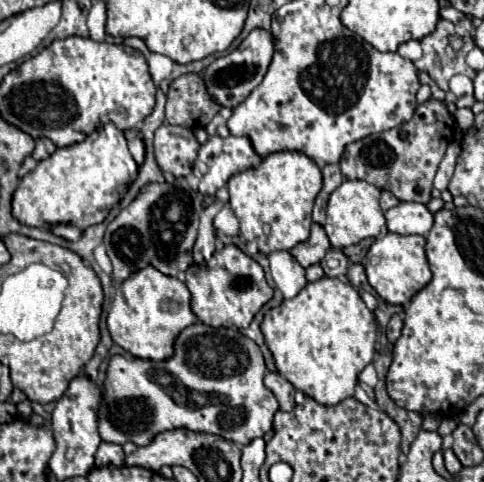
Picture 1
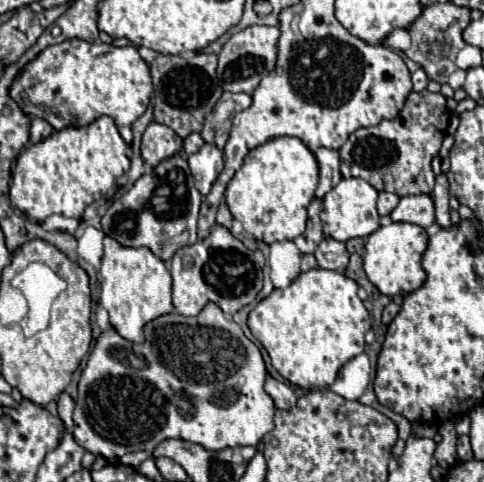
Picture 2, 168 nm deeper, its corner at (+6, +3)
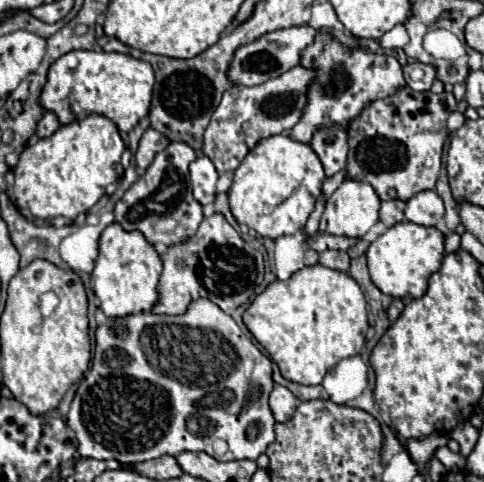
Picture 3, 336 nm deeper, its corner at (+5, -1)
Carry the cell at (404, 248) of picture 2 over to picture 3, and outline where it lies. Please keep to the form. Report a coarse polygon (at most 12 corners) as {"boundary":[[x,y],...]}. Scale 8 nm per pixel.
{"boundary":[[399,222],[371,242],[371,282],[393,298],[427,292],[443,234]]}

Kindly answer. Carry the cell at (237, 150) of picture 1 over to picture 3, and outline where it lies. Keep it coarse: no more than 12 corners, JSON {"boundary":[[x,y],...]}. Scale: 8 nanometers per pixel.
{"boundary":[[207,156],[189,166],[199,204],[215,200],[217,170]]}

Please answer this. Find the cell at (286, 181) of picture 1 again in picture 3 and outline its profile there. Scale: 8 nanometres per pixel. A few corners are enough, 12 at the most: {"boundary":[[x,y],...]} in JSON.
{"boundary":[[277,134],[235,170],[235,220],[263,238],[299,232],[325,172]]}

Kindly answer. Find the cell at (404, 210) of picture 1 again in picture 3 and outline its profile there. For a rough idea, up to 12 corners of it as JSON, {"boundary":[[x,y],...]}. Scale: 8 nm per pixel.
{"boundary":[[433,190],[415,194],[405,208],[413,224],[435,226],[443,200]]}

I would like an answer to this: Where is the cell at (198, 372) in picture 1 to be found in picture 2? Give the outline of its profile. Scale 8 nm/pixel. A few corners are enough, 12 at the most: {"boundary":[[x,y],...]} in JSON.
{"boundary":[[216,304],[110,326],[74,440],[220,452],[274,428],[262,352]]}

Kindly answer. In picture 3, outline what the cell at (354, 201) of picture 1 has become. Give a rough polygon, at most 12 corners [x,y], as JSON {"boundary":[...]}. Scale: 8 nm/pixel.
{"boundary":[[343,180],[327,198],[321,232],[363,238],[379,222],[367,182]]}

